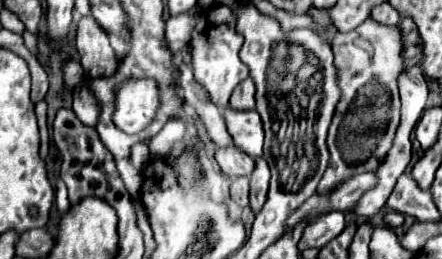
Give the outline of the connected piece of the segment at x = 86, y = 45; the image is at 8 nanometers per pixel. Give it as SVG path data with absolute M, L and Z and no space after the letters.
M93 18L79 20L77 52L89 78L109 78L119 68L119 56L111 48L107 32Z

